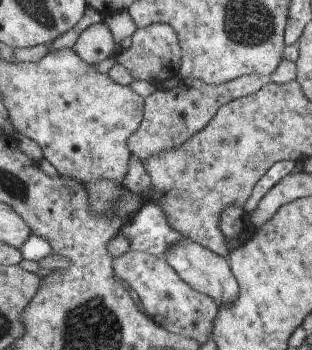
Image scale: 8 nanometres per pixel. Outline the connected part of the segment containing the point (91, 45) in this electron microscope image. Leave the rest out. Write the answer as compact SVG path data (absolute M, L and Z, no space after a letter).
M105 20L86 28L74 44L73 50L83 58L83 62L91 66L98 65L118 52L113 32Z

